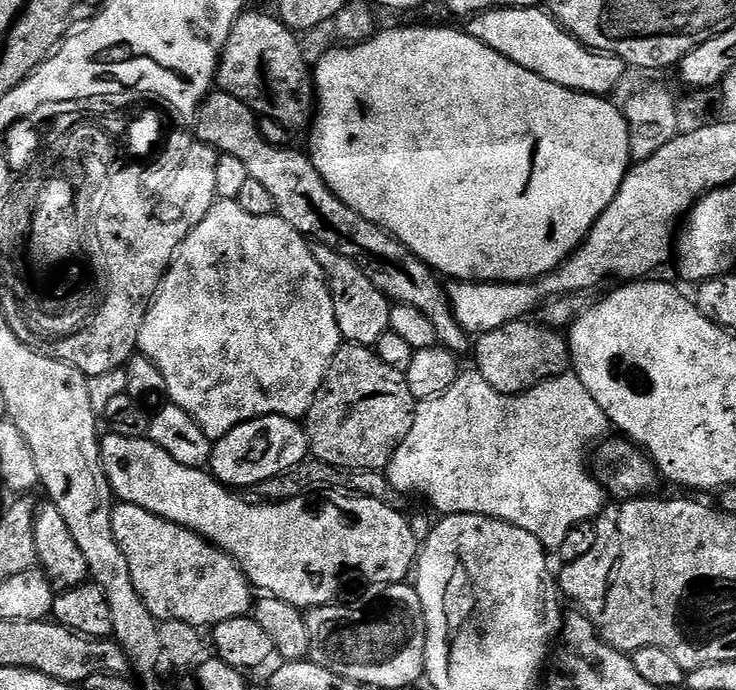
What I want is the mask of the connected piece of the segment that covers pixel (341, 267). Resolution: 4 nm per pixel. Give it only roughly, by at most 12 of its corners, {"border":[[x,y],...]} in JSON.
{"border":[[316,242],[349,344],[376,345],[392,304],[359,264]]}

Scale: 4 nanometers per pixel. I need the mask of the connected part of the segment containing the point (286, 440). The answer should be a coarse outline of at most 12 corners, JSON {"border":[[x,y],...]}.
{"border":[[260,416],[212,446],[210,471],[255,489],[309,459],[290,416]]}

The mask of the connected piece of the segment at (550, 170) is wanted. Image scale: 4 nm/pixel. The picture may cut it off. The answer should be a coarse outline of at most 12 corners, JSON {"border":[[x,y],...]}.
{"border":[[467,30],[314,64],[310,155],[453,281],[571,256],[611,99]]}

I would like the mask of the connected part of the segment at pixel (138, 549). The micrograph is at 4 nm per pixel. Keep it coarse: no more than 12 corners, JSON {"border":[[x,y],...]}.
{"border":[[117,503],[114,538],[156,620],[208,630],[253,611],[212,541]]}

